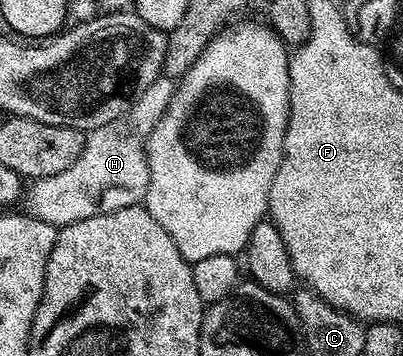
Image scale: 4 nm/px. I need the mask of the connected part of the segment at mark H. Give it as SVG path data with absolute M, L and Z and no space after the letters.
M170 80L154 81L149 91L145 91L145 95L133 103L124 117L113 119L113 123L105 123L105 127L90 130L73 167L65 167L65 171L57 175L34 178L26 186L26 212L45 223L62 227L81 219L93 219L93 215L140 204L146 198L149 187L147 140L153 127L157 127L167 113L172 92Z

